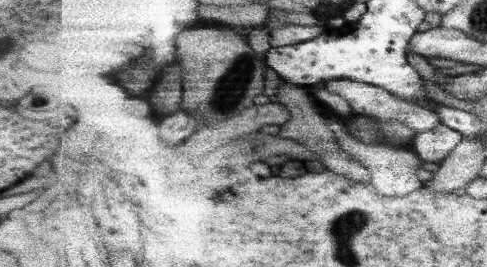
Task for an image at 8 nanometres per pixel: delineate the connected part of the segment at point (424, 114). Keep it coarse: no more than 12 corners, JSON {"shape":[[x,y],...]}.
{"shape":[[350,79],[325,86],[356,115],[395,118],[418,133],[443,123],[432,109]]}

